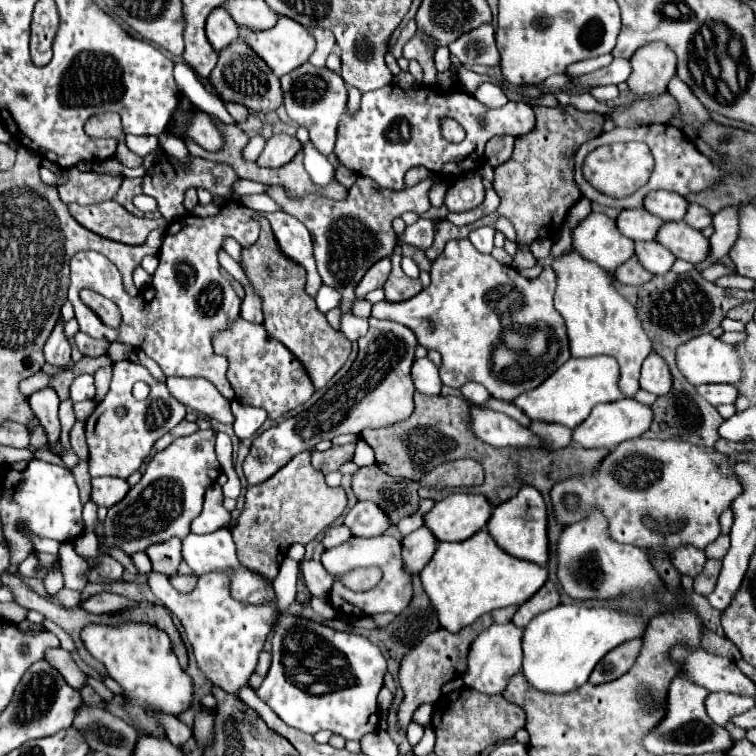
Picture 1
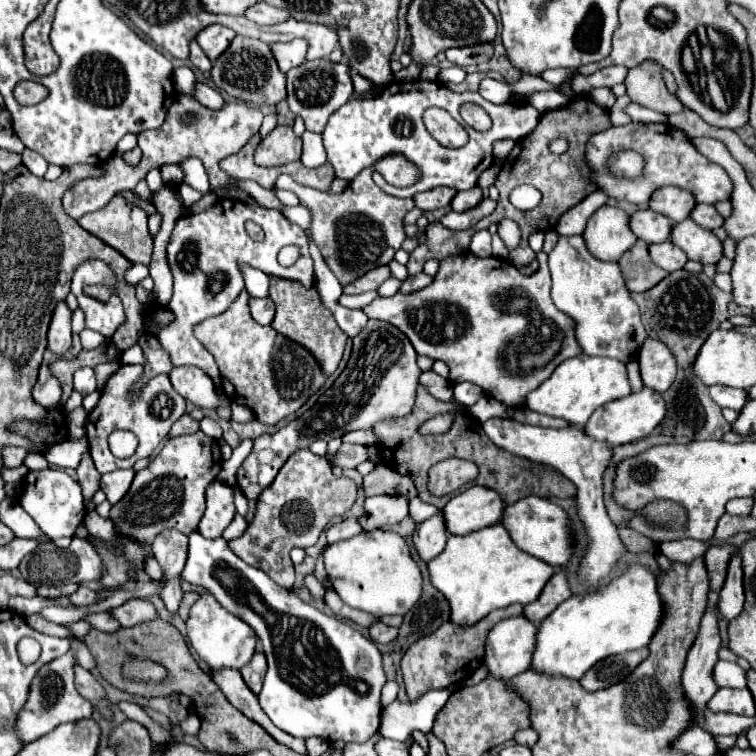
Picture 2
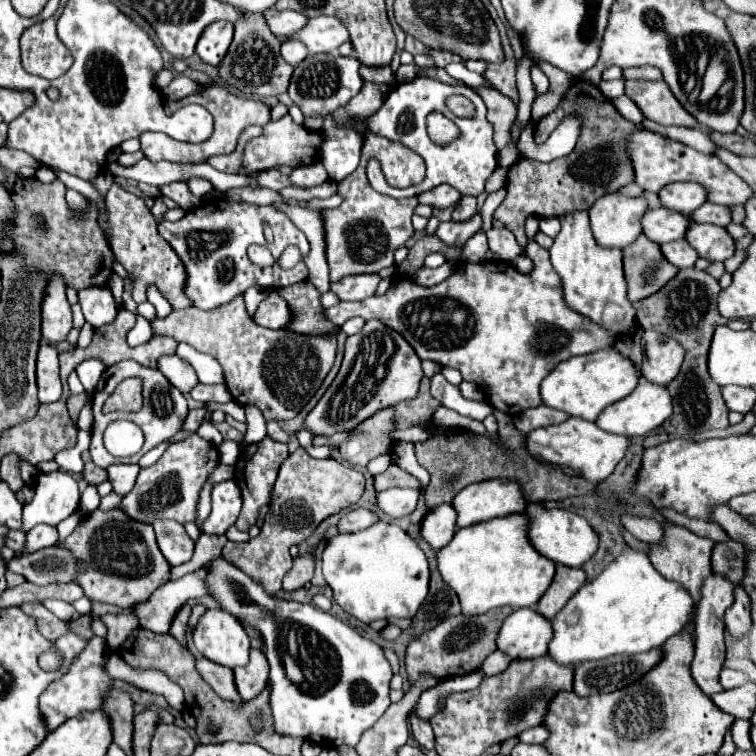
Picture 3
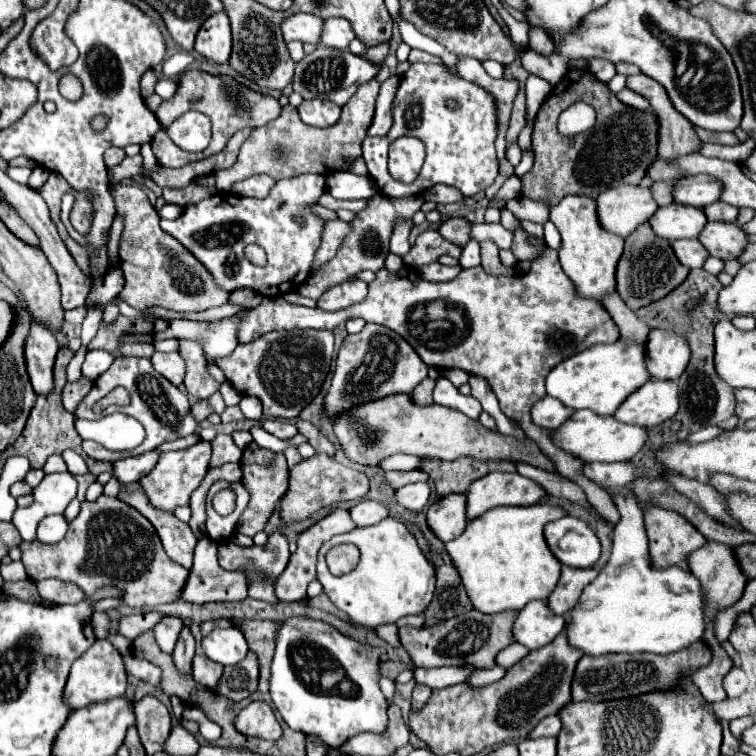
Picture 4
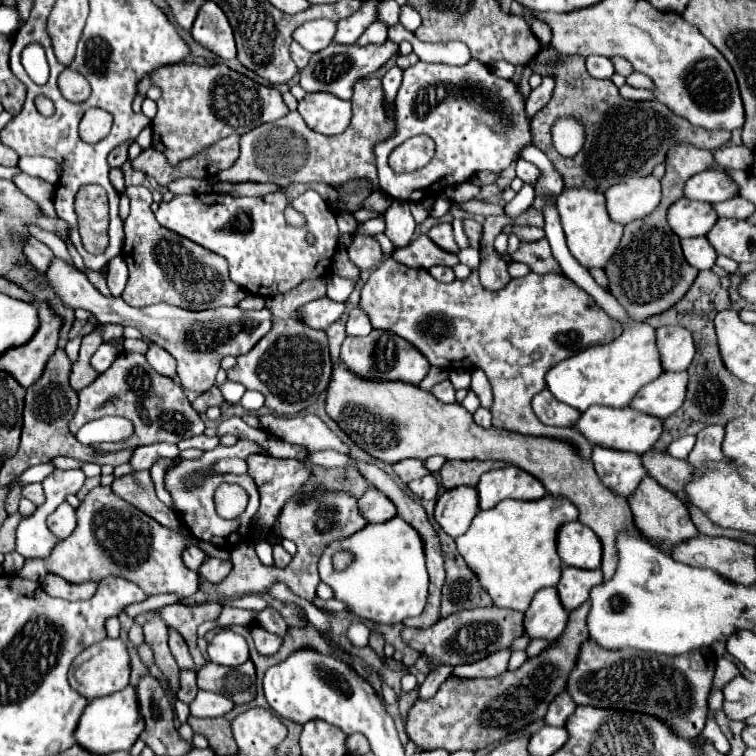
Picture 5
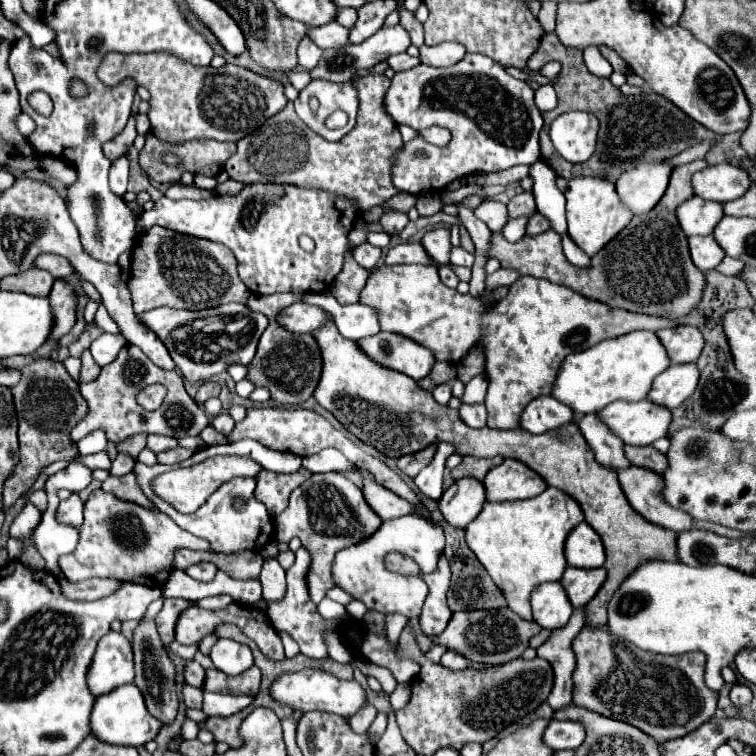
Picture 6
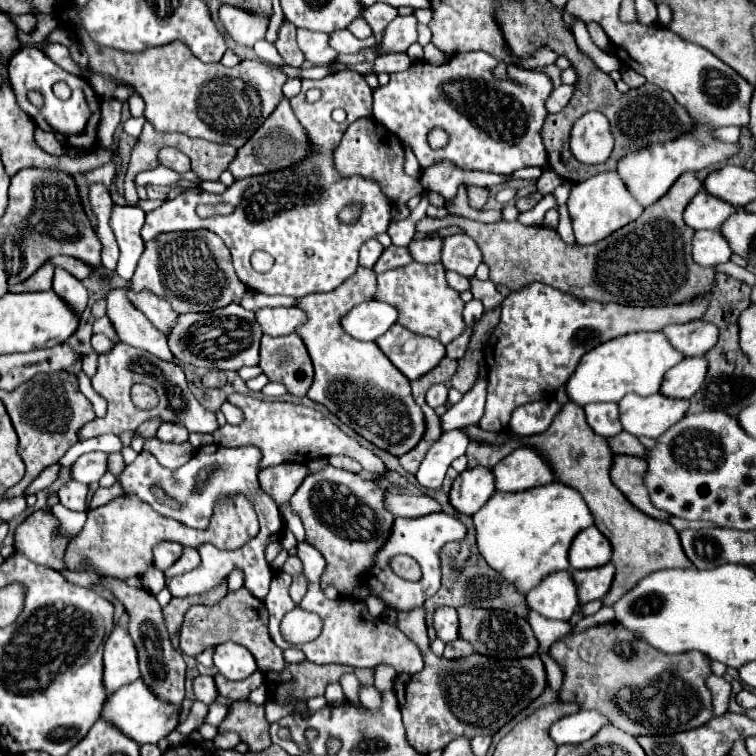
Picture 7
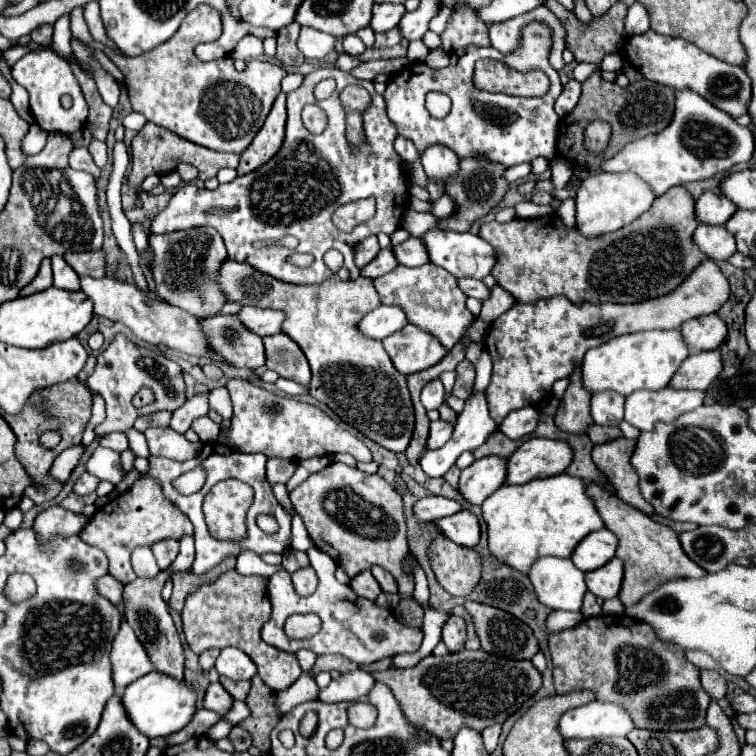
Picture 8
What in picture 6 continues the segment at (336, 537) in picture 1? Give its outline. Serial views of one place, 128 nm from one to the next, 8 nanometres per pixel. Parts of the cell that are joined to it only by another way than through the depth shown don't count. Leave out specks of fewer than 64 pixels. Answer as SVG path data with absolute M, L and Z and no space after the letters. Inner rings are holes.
M334 448L302 458L302 466L310 472L330 472L330 468L340 468L340 472L358 472L358 466L350 464L350 460L346 460L346 456ZM366 478L362 480L362 492L364 498L368 502L368 506L382 518L382 520L390 520L390 518L400 518L412 512L410 504L402 498L398 498L396 494L392 494L390 490L382 488L380 484L376 484L374 480Z

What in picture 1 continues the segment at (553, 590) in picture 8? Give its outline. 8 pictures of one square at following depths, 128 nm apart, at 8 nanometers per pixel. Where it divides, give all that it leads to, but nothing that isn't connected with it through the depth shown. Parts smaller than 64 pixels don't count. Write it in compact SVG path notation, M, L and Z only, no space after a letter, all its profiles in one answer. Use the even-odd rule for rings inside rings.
M512 622L502 624L502 626L492 624L488 630L484 630L470 646L468 668L462 674L464 686L476 692L488 694L488 696L502 694L504 688L508 686L508 680L520 670L520 664L522 664L520 640L522 640L522 628L516 628Z

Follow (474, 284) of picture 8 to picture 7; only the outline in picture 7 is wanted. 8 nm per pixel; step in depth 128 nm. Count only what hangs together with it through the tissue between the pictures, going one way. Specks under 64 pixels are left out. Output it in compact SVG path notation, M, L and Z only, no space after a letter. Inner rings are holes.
M446 272L446 282L448 282L456 292L468 290L468 278L460 276L458 272Z

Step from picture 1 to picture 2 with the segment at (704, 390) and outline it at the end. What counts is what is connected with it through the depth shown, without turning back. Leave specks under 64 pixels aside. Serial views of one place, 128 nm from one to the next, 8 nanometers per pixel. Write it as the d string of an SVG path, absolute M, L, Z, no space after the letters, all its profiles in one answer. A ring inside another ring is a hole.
M710 386L710 396L712 400L720 406L720 408L734 408L734 410L740 410L746 400L748 400L748 394L740 388L728 388L728 386Z

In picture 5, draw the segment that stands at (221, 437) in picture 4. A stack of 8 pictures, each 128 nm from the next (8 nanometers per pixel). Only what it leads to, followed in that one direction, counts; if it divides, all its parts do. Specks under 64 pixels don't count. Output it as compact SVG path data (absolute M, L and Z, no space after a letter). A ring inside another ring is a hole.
M238 440L234 446L216 446L214 450L210 450L210 452L204 452L204 456L200 456L198 460L182 460L176 468L172 468L166 476L164 476L164 486L166 486L166 490L172 494L172 500L174 500L174 504L176 504L176 510L178 510L178 516L184 520L184 524L188 524L188 530L198 538L198 540L204 540L204 542L210 542L212 538L228 538L230 534L234 534L236 530L240 530L240 528L248 528L250 526L250 520L252 520L252 516L256 514L256 510L258 510L258 490L256 490L256 486L254 486L254 480L250 478L250 476L224 476L224 474L208 474L208 470L210 470L210 466L214 466L214 462L218 462L220 458L232 458L232 456L236 456L236 458L248 458L250 454L256 454L256 452L262 452L262 448L258 446L258 444L254 444L254 442L246 442L246 440ZM188 480L196 480L196 488L188 488ZM222 482L230 482L230 484L238 484L238 486L242 486L246 492L248 492L248 506L246 506L246 510L238 516L238 518L234 518L234 520L224 520L224 518L220 518L218 514L216 514L216 510L214 510L214 502L212 502L212 496L214 496L214 490L218 488L218 484L222 484Z

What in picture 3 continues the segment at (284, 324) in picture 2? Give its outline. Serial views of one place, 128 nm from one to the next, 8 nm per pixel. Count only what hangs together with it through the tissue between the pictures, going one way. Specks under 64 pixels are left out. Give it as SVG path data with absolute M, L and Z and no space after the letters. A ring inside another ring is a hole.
M312 282L292 284L278 290L278 294L288 302L288 308L292 312L292 320L286 330L308 336L336 336L340 332L340 326L326 318L324 306L320 304L322 294Z

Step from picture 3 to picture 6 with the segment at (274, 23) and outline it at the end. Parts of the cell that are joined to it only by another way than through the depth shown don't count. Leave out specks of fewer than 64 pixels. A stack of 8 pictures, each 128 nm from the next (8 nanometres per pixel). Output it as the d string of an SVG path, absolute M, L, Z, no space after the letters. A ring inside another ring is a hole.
M330 22L330 24L324 24L324 26L310 28L308 38L322 50L338 48L338 46L344 46L348 42L348 28L344 28L336 22Z

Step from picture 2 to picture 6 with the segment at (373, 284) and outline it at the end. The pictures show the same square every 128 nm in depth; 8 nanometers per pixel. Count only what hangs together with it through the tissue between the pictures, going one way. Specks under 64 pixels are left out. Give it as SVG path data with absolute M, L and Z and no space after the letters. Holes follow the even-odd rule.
M296 302L288 308L284 308L284 312L280 312L278 320L290 332L304 334L304 332L314 332L314 330L322 328L328 320L332 320L332 314L326 312L320 306L312 306L312 304L306 304L306 302Z

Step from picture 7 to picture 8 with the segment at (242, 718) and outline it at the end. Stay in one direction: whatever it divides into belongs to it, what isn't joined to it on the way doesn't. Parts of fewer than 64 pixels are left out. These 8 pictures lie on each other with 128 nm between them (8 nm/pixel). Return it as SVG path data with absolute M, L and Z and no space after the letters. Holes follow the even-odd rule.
M254 676L252 690L245 700L250 716L239 724L251 735L252 744L263 753L270 751L270 732L280 720L280 714L272 704L272 696L274 692L260 680L260 676Z

